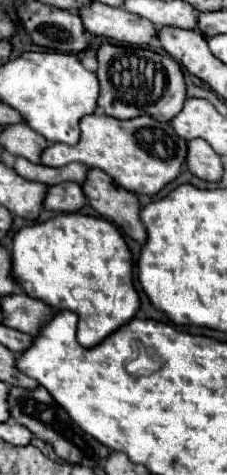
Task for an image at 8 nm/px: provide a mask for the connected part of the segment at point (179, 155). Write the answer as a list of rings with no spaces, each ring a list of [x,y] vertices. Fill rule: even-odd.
[[[91,113],[81,119],[81,139],[77,145],[51,143],[41,153],[41,163],[49,167],[63,167],[71,161],[79,161],[87,167],[105,171],[117,185],[131,193],[155,195],[169,181],[181,173],[181,165],[187,155],[187,141],[173,133],[169,123],[159,123],[149,115],[135,119],[117,119],[103,113]]]

